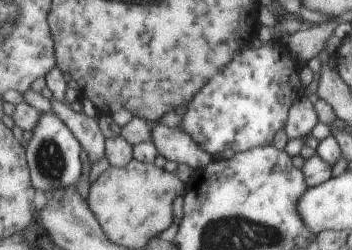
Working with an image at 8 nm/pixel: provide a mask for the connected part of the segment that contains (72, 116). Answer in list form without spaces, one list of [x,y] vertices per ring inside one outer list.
[[[53,98],[50,102],[53,114],[74,134],[81,148],[87,152],[91,164],[106,156],[103,129],[96,118],[87,117],[83,112],[75,113],[69,104],[60,103]]]

